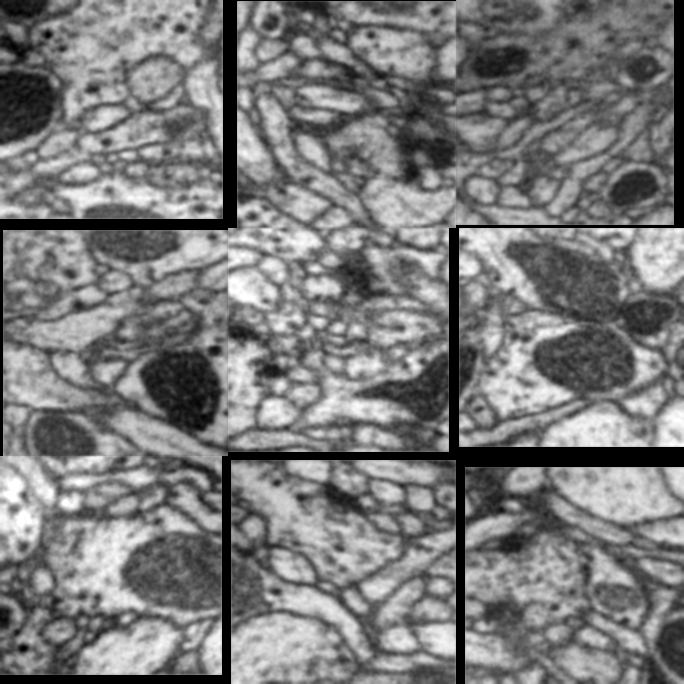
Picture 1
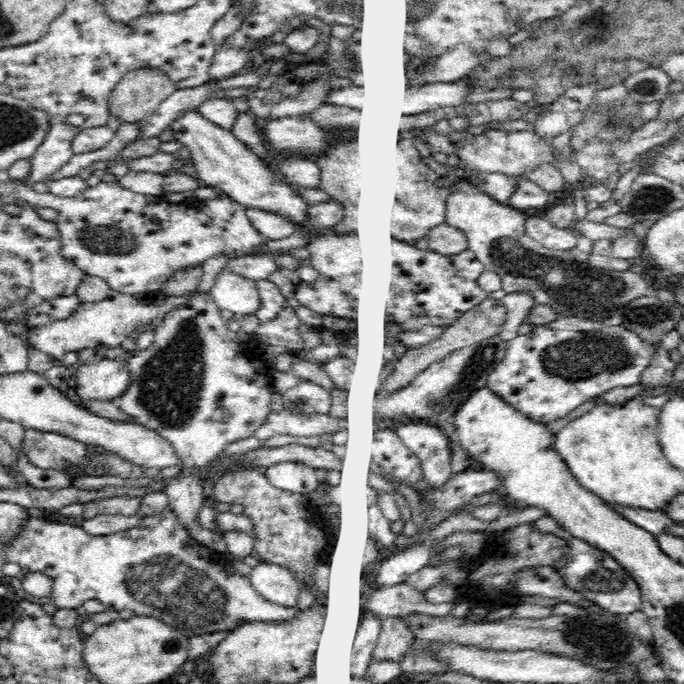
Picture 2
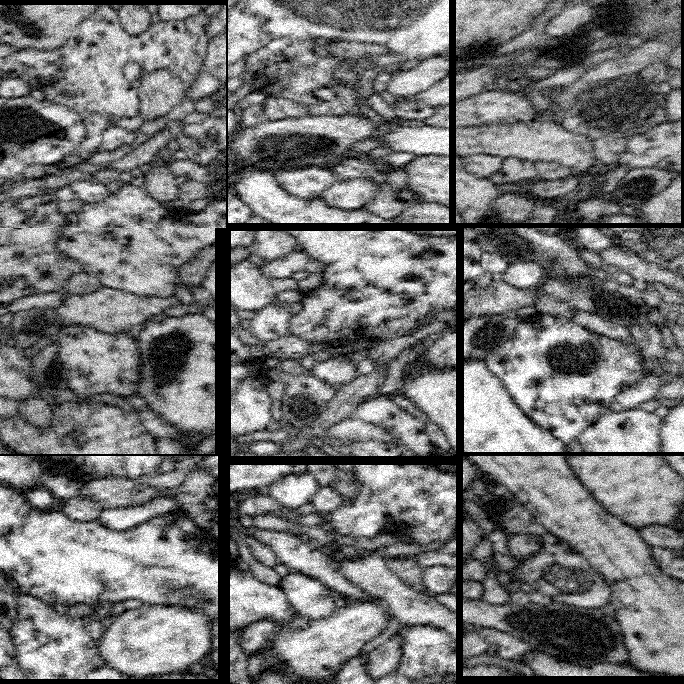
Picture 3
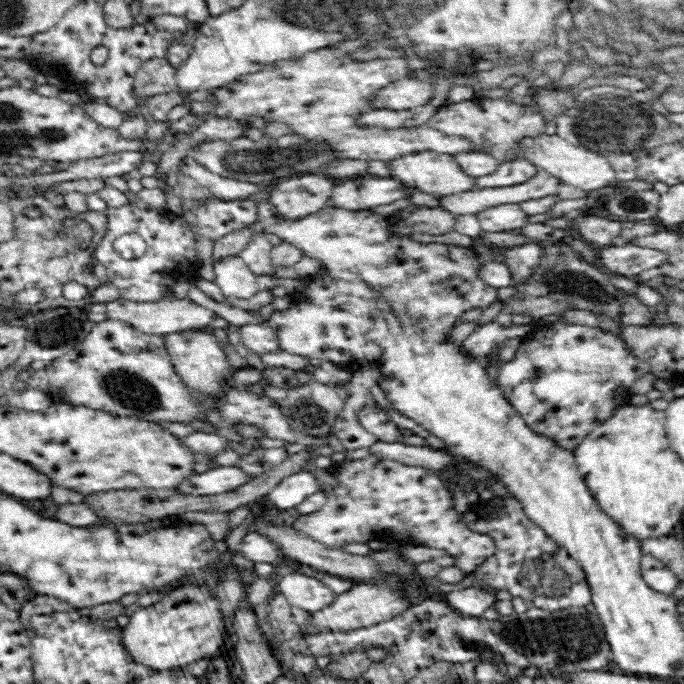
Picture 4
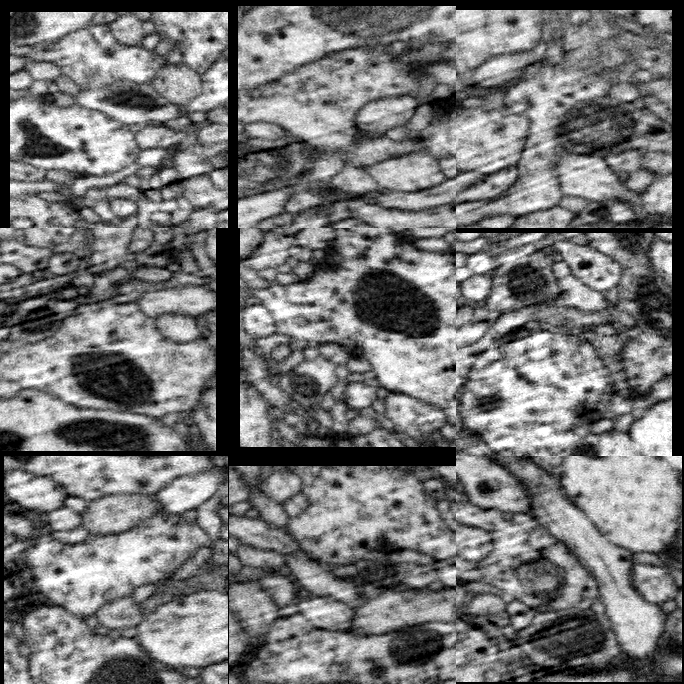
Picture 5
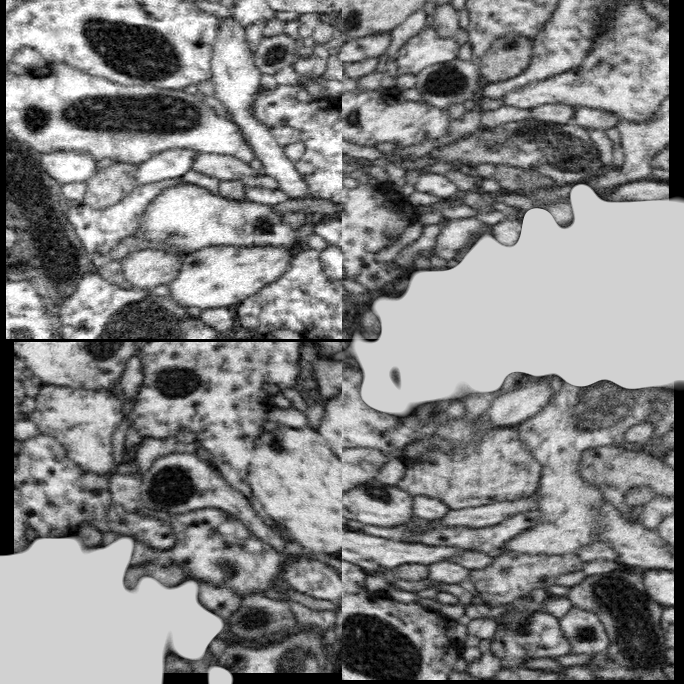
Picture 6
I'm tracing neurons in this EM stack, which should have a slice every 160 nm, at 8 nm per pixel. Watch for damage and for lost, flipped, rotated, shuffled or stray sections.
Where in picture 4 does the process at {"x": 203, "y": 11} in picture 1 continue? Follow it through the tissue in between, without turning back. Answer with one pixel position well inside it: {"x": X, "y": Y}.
{"x": 65, "y": 53}

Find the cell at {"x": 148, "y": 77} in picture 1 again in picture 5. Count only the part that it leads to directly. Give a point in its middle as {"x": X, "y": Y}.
{"x": 178, "y": 84}

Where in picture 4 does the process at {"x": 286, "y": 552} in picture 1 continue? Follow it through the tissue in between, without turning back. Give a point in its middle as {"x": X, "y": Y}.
{"x": 309, "y": 594}

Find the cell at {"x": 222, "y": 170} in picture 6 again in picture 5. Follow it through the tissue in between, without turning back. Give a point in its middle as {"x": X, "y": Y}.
{"x": 254, "y": 532}

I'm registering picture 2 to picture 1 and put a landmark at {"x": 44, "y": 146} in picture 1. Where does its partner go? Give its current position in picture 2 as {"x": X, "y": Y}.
{"x": 21, "y": 165}

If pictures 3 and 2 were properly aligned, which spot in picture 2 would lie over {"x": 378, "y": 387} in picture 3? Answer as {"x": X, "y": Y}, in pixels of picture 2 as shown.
{"x": 396, "y": 396}

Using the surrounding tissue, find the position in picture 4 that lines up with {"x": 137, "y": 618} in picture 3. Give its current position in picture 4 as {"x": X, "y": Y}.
{"x": 140, "y": 620}

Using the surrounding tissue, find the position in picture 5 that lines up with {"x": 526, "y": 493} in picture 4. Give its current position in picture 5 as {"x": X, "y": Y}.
{"x": 513, "y": 493}

